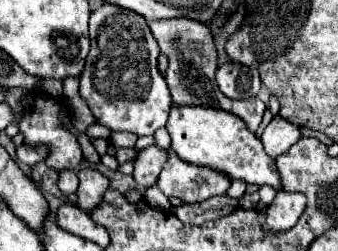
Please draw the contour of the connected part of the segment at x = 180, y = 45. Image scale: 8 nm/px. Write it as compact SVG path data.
M163 19L163 21L151 21L149 27L153 31L153 37L159 41L161 53L165 53L169 57L169 67L165 71L165 79L171 89L171 97L173 97L175 105L205 105L205 107L213 107L213 109L223 109L223 111L229 111L229 113L241 117L249 131L253 131L253 133L257 131L257 127L263 119L265 103L257 97L241 99L241 101L223 97L223 93L219 91L219 87L215 83L217 51L215 51L213 37L207 29L207 25L203 25L195 19Z

